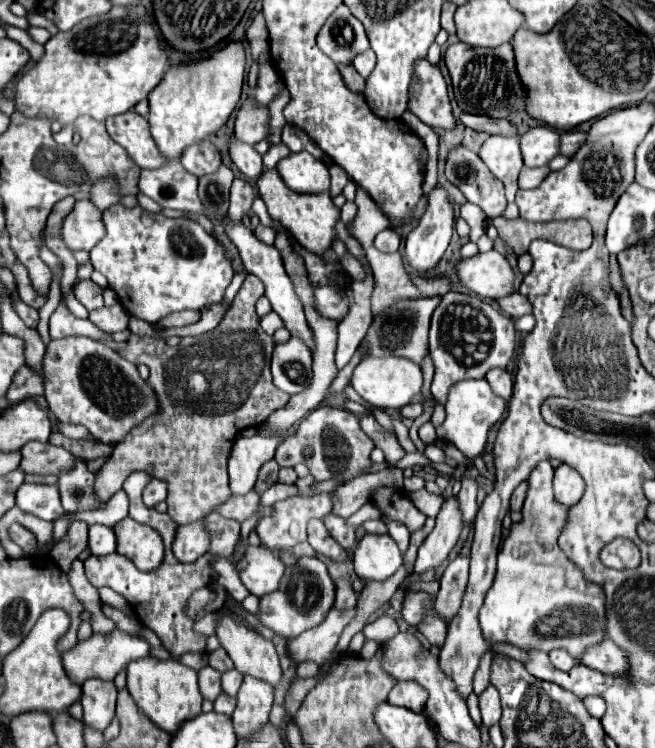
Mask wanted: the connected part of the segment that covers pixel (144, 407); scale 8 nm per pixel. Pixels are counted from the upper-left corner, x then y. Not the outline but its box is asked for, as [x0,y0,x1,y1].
[42,336,158,444]

